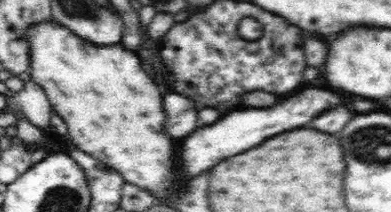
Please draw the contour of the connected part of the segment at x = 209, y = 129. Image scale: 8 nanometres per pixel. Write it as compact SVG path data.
M303 89L303 93L295 93L295 95L287 97L273 109L238 107L212 124L200 124L193 133L189 134L189 137L185 137L183 145L179 145L181 149L178 149L181 167L185 165L185 169L183 169L185 175L189 175L189 179L193 179L193 177L213 169L217 163L221 163L221 159L227 159L229 155L239 155L241 151L249 151L251 147L263 143L265 139L269 139L273 135L307 125L317 115L321 115L323 111L327 111L335 105L341 105L341 95L323 91L323 89Z

